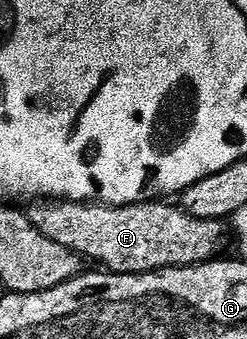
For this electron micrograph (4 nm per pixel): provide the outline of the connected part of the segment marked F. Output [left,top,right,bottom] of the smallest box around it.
[28,200,228,274]

